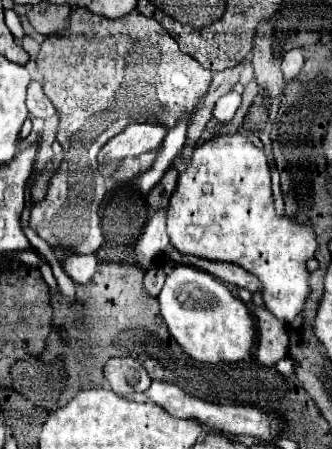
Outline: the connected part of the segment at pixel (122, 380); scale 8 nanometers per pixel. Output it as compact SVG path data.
M110 358L104 366L104 376L118 396L144 392L152 382L144 366L134 358Z

